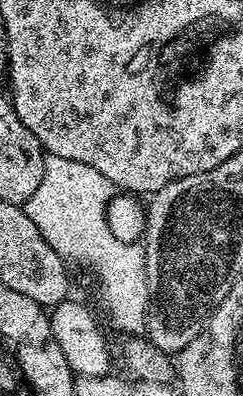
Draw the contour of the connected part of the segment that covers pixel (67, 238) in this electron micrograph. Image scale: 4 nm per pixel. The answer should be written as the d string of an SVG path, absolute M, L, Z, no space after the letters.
M48 155L44 159L42 183L38 183L38 191L30 195L22 208L65 263L96 276L100 283L100 301L113 327L121 329L124 335L136 335L145 328L148 316L148 272L143 248L118 239L114 231L110 231L108 204L113 196L110 179L94 171L94 167Z

